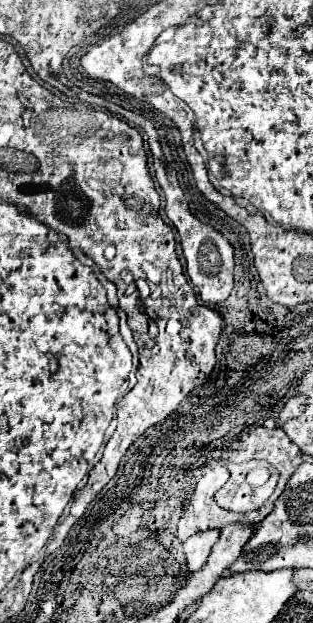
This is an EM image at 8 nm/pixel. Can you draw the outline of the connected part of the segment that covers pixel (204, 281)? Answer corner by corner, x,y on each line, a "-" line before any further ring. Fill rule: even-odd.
147,135
145,141
147,141
147,145
153,153
155,179
157,179
157,183
159,183
161,191
165,193
165,199
167,199
165,213
167,213
169,221
173,223
173,227
177,229
177,235
179,235
179,241
181,241
181,249
183,249
185,261
187,261
187,275
189,275
191,283
197,287
199,297
201,297
203,303
219,305
229,297
229,293
233,289
233,263
235,263
233,261
233,247
229,245
229,241
219,231
215,231
213,227
201,223
197,217
193,217
189,213
189,205
185,201
183,191
179,189
177,177
163,163
163,153
161,153
161,145
159,145
157,137

